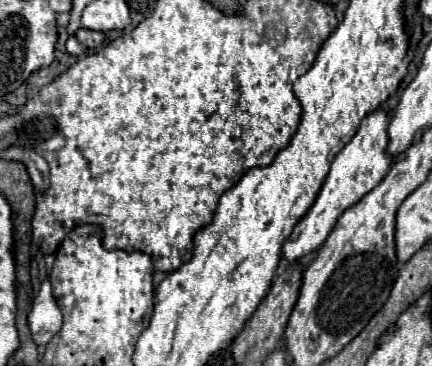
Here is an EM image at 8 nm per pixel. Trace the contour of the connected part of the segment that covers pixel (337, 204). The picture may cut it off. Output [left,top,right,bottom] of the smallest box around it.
[281,109,393,263]

